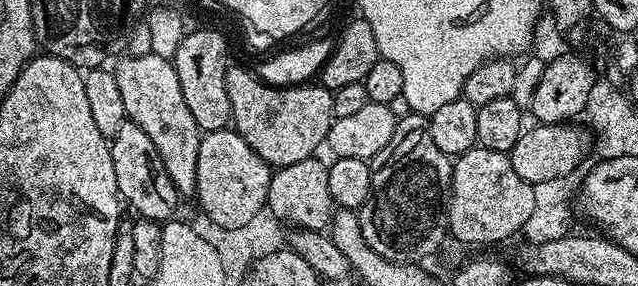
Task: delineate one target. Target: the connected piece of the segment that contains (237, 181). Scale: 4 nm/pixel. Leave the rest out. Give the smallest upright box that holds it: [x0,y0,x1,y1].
[194,129,273,229]

